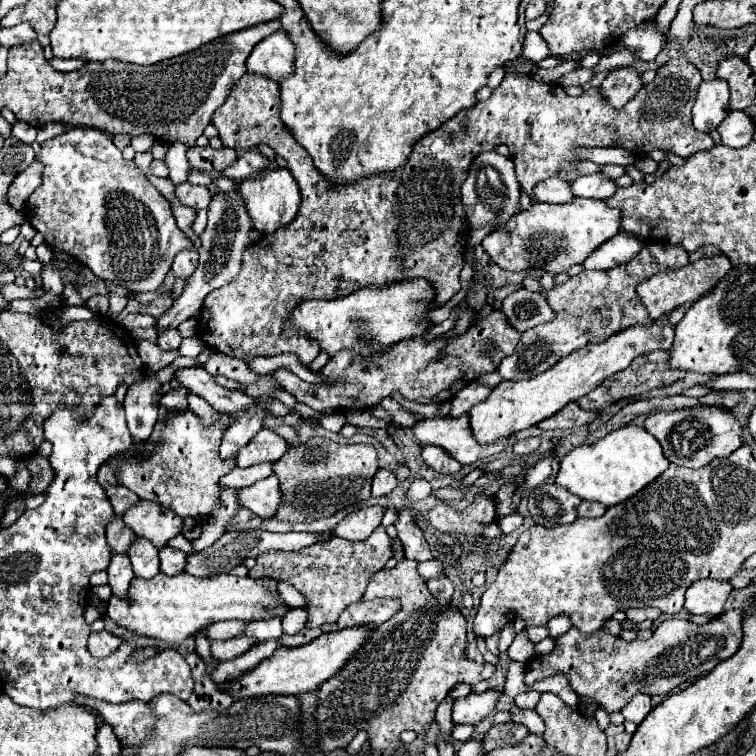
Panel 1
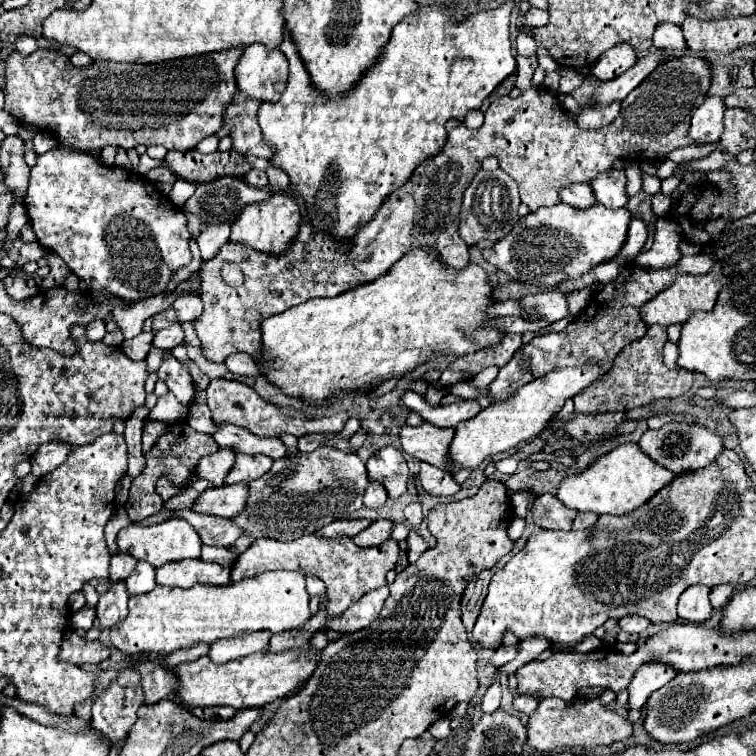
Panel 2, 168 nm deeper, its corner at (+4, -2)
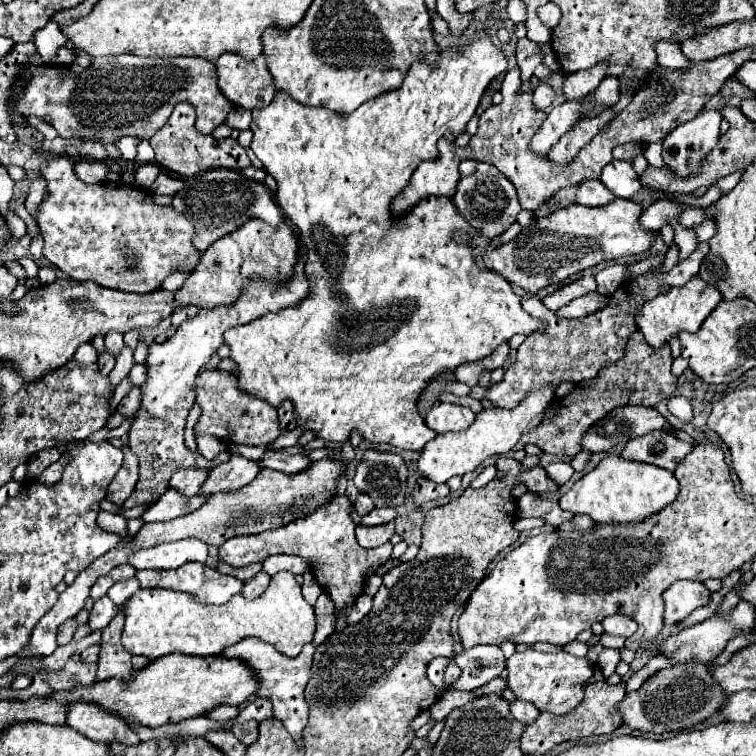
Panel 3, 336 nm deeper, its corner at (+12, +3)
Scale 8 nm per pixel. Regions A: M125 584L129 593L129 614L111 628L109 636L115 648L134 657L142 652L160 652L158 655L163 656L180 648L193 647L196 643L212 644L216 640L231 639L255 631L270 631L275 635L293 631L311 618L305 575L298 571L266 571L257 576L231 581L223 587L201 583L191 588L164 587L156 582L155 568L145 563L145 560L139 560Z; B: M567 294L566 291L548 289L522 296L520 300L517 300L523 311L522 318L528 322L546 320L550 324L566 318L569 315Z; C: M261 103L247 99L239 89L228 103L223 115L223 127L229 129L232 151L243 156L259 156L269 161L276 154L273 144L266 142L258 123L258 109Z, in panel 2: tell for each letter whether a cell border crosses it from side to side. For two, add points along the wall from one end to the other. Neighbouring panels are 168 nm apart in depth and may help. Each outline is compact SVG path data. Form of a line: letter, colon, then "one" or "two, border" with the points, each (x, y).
A: two, border (157, 585), (145, 593), (129, 595)
B: one
C: one

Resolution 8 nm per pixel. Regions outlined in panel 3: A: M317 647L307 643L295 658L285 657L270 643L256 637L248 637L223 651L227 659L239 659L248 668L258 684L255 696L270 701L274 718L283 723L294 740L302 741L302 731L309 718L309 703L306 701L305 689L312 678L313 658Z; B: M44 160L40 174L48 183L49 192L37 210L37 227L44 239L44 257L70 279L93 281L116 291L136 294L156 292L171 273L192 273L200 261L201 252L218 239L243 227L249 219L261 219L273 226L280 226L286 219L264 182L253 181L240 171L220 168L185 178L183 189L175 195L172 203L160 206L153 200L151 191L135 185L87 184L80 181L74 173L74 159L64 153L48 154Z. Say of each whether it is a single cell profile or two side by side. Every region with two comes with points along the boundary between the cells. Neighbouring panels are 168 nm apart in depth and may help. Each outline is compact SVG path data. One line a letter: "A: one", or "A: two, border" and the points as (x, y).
A: one
B: two, border (170, 204), (194, 228), (192, 243), (200, 252)

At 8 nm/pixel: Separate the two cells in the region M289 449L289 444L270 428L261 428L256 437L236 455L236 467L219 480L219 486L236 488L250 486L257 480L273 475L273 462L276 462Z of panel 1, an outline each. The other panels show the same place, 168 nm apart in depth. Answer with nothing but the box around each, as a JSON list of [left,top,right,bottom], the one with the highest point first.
[[235,428,289,469],[219,463,273,490]]

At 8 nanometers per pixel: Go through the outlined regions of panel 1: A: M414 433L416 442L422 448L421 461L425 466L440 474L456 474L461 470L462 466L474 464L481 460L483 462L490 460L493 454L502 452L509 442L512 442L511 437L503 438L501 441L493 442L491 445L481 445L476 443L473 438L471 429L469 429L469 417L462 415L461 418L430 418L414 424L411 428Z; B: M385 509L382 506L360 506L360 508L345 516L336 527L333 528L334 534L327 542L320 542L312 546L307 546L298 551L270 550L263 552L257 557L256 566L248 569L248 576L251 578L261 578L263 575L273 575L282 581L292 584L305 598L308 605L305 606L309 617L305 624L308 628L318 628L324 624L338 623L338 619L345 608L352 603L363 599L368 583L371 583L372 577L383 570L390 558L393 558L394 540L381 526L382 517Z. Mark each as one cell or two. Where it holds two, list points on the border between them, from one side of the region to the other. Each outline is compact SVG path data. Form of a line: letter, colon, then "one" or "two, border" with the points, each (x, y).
A: two, border (422, 448), (426, 445), (435, 445), (462, 465)
B: two, border (380, 526), (362, 541), (352, 541), (333, 534)

